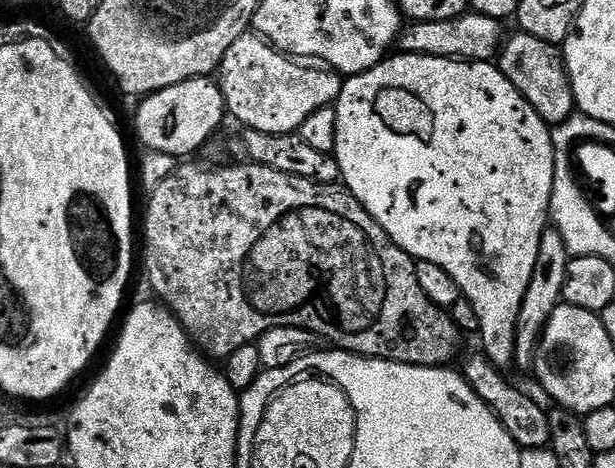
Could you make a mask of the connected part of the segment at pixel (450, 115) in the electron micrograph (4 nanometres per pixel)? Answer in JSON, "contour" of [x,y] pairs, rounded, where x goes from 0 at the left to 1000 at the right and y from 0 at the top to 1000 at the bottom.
{"contour":[[[663,113],[641,115],[589,160],[566,162],[554,179],[554,205],[548,209],[545,226],[545,329],[559,397],[593,442],[593,453],[631,498],[634,511],[663,545],[670,545],[673,556],[701,558],[701,566],[714,566],[714,575],[727,575],[727,583],[740,592],[740,609],[746,609],[754,645],[763,645],[763,656],[776,679],[776,699],[782,705],[782,741],[789,748],[784,750],[787,765],[811,788],[831,782],[841,759],[841,688],[850,679],[850,626],[857,626],[857,609],[863,609],[863,583],[870,583],[870,549],[876,549],[876,515],[896,468],[893,432],[899,410],[902,335],[894,265],[885,263],[876,241],[863,233],[844,190],[837,190],[837,182],[824,173],[813,141],[800,132],[764,135],[748,126],[715,126]]]}

